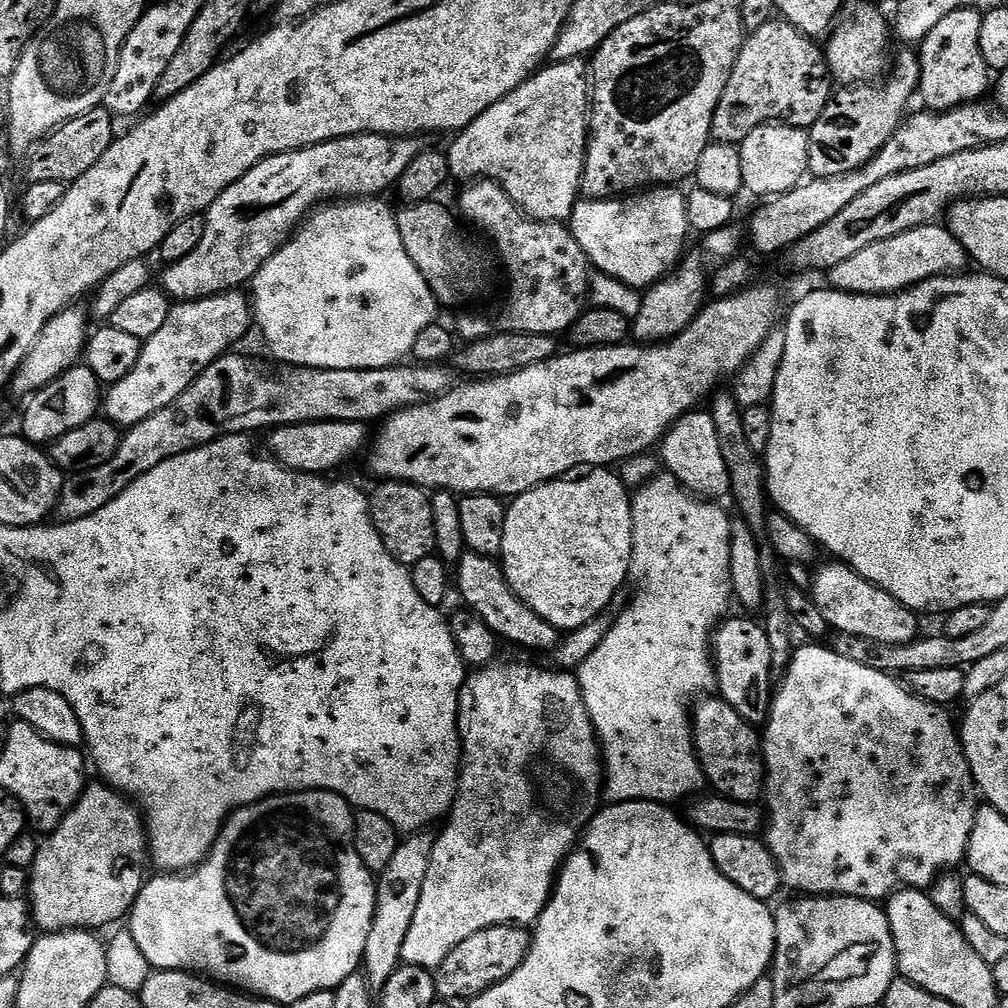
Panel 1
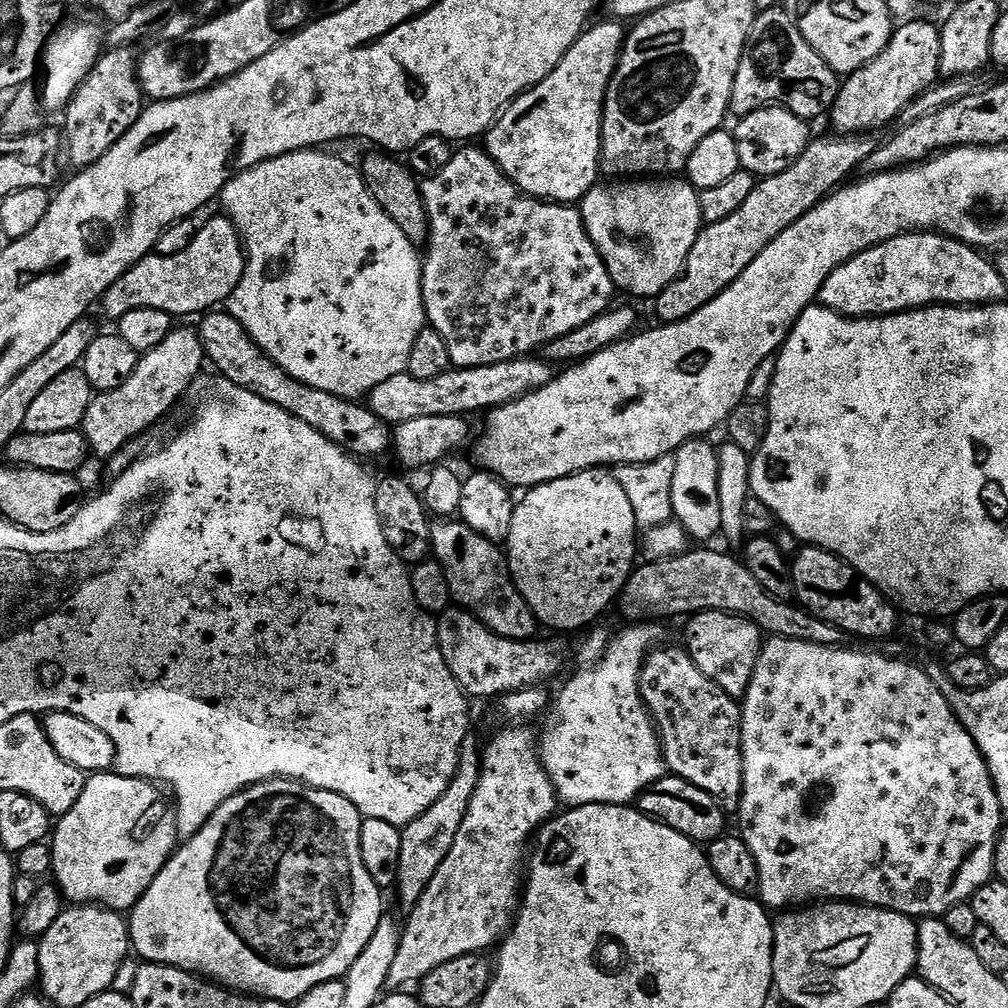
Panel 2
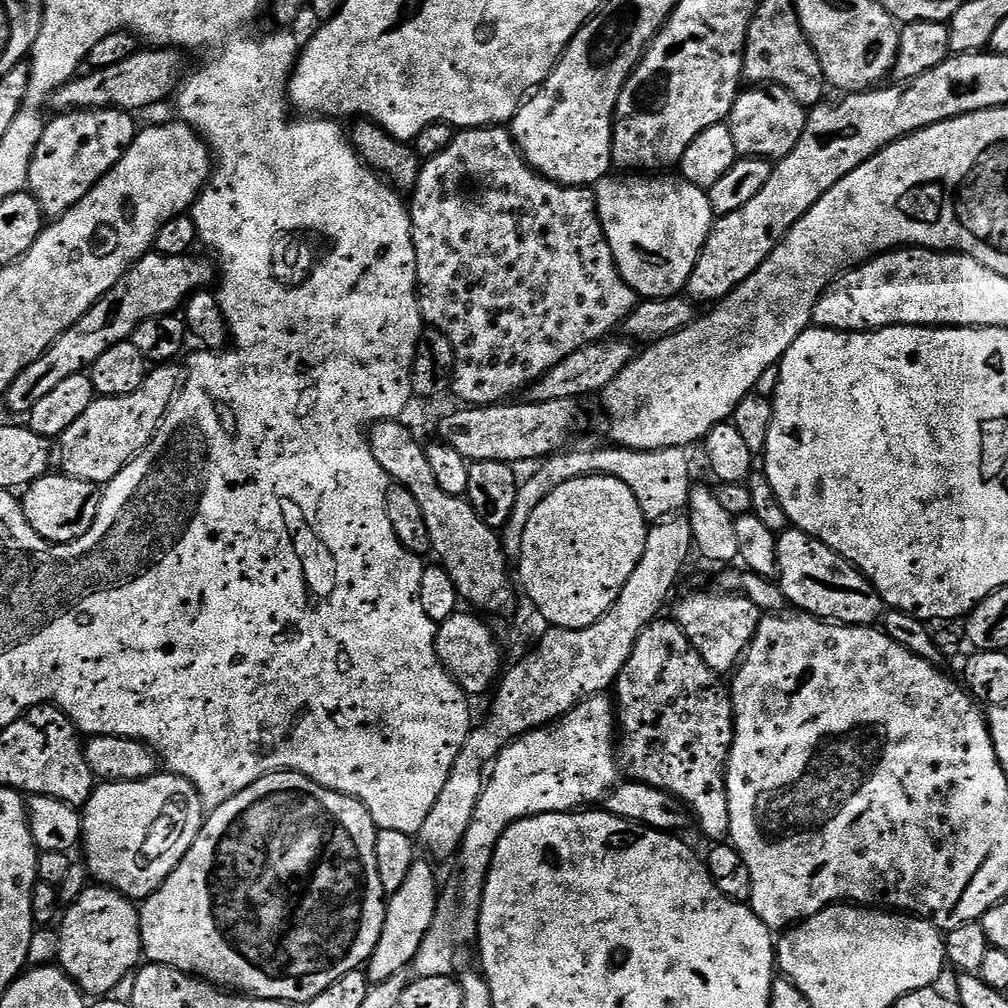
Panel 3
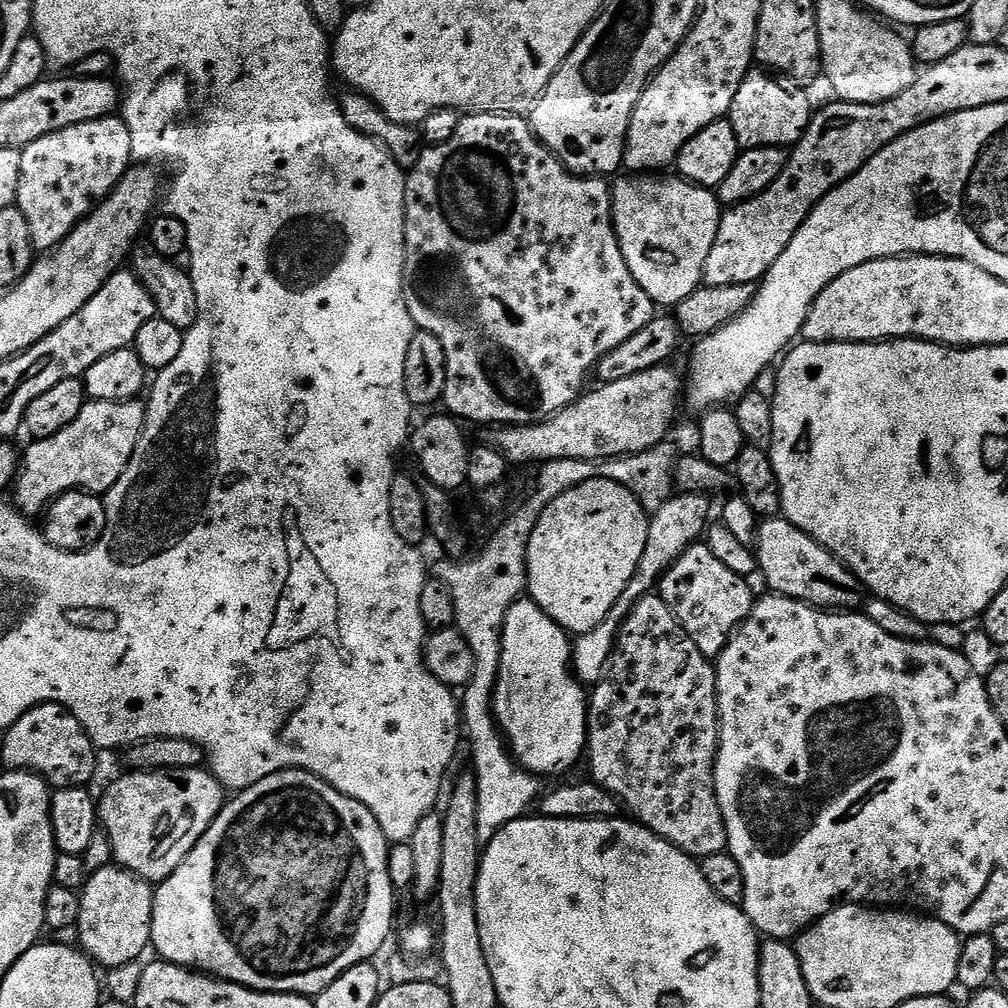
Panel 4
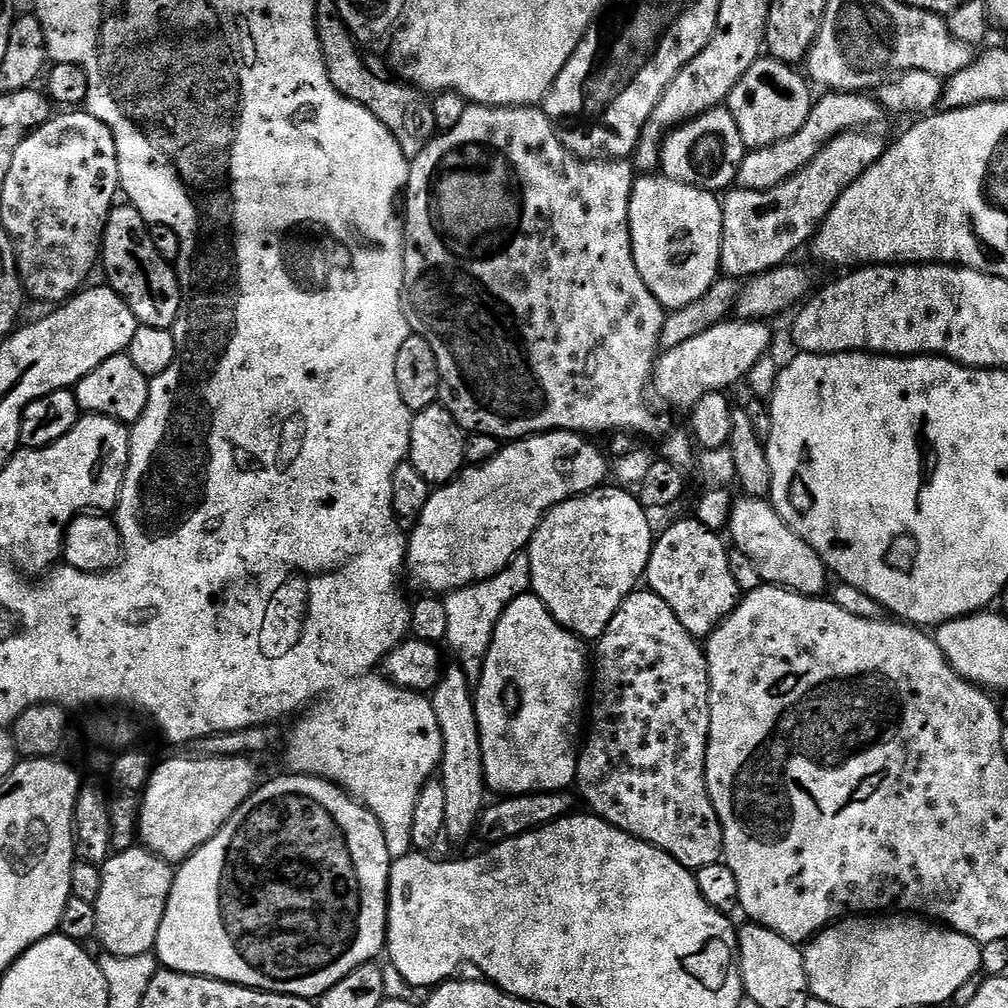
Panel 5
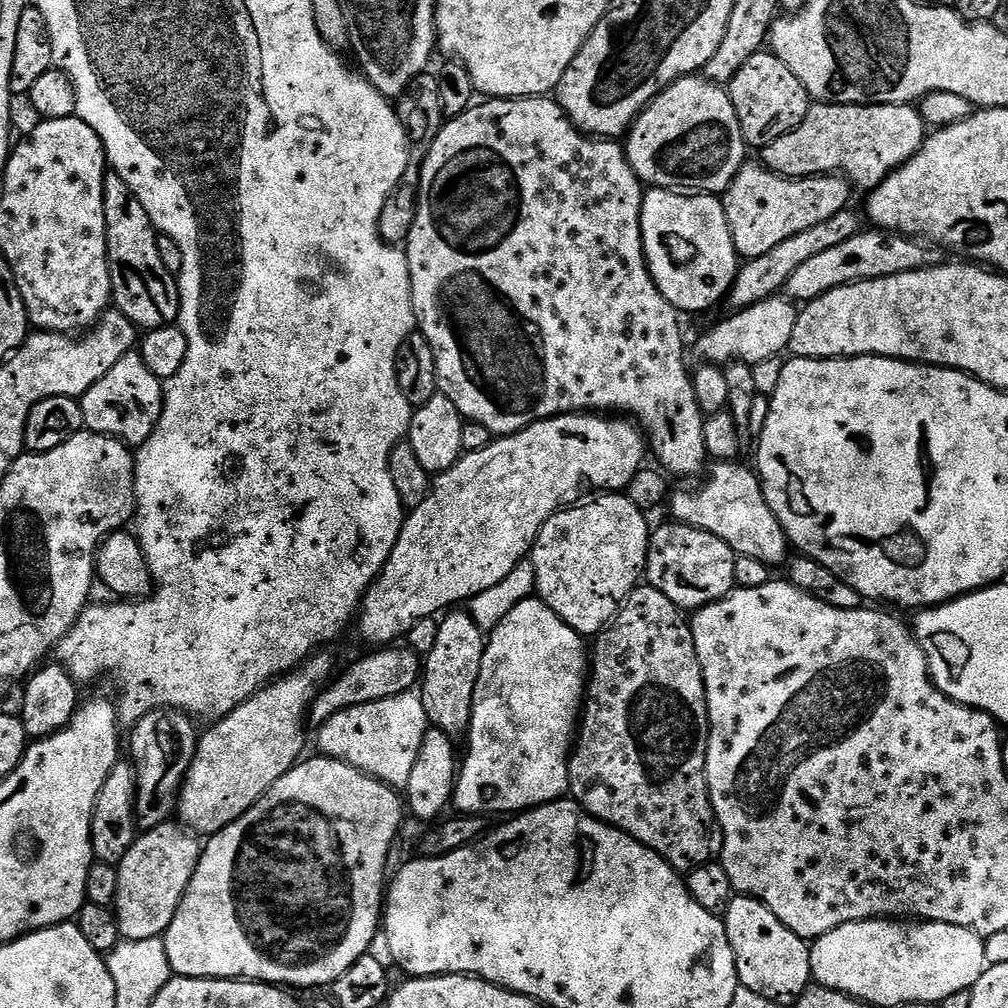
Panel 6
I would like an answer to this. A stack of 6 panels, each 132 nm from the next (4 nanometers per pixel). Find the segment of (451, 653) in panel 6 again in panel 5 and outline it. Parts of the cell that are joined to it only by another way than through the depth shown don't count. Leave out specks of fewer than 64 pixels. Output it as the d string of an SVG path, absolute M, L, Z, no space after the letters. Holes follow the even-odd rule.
M460 666L445 667L444 677L438 682L438 686L432 689L430 699L434 706L434 714L438 714L438 724L442 726L444 742L444 753L438 769L440 785L442 790L446 790L444 830L447 839L460 844L463 840L473 839L476 824L486 807L484 795L489 795L490 792L484 782L484 744L480 740L474 688L470 683L470 677Z

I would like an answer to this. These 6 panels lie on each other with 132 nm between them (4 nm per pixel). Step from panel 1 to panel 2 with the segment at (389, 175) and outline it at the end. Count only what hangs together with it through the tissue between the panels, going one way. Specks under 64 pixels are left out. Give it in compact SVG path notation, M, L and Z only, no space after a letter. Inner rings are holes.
M219 215L197 227L196 236L186 250L169 256L150 255L122 274L102 301L102 308L112 322L119 322L130 310L143 308L166 310L174 318L199 317L227 302L244 277L246 248L227 215Z

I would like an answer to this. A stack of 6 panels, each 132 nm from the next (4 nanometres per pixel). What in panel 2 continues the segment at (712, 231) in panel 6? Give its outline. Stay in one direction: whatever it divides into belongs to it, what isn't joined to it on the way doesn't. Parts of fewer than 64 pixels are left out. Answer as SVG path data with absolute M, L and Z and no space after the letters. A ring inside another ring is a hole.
M632 178L627 182L600 182L595 188L591 188L585 194L583 200L579 201L578 207L586 230L590 234L590 238L594 242L594 246L598 250L598 254L602 254L602 258L606 262L606 270L610 270L610 278L616 284L617 289L621 293L633 292L636 296L649 296L655 298L659 296L661 290L670 282L674 282L676 277L684 270L684 263L690 254L690 250L694 246L694 242L700 236L702 221L700 218L700 198L697 189L693 188L684 178Z

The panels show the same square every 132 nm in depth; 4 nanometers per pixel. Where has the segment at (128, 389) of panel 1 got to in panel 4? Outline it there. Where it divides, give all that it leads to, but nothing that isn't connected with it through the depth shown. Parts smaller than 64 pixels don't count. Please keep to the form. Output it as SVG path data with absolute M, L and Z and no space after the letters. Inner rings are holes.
M140 398L122 402L89 399L66 430L45 440L32 440L25 452L23 449L22 463L14 481L15 507L25 517L33 518L39 517L53 500L67 492L109 492L114 482L122 478L138 446L147 413L145 401Z

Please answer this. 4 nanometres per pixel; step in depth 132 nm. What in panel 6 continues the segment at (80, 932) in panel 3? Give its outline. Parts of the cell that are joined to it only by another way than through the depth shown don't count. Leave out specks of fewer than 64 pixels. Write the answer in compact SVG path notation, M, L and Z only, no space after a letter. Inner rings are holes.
M176 822L137 835L126 858L122 858L116 869L118 894L114 911L123 939L161 938L168 931L200 861L202 844L195 839L199 840L189 829Z

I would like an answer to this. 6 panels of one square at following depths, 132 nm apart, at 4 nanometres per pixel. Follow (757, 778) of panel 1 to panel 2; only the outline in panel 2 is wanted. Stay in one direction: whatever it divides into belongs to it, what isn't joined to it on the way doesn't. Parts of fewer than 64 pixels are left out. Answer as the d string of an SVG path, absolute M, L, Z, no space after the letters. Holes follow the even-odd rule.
M683 647L658 648L649 651L644 660L644 668L640 672L640 693L652 715L652 723L660 733L667 771L698 786L698 790L706 790L706 794L713 796L725 810L739 809L744 781L744 747L740 725L742 708L737 697L726 694L718 682L710 682L710 678L694 666L692 657Z

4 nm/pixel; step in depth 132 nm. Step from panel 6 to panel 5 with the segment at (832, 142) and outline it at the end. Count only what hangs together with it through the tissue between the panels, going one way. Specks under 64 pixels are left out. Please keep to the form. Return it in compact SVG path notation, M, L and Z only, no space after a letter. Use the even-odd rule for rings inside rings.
M829 91L821 100L819 97L813 103L810 118L806 118L806 126L802 126L798 134L790 134L790 138L774 142L770 146L745 151L738 166L735 187L745 188L751 192L765 192L774 186L785 184L799 174L835 136L841 136L844 132L871 129L873 127L871 124L878 123L880 119L885 119L885 116L879 99L871 95Z

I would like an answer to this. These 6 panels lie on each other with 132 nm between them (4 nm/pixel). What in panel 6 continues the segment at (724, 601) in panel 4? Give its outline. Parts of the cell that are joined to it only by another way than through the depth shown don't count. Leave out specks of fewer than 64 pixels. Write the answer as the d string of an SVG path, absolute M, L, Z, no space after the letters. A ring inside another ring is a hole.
M667 522L653 531L648 545L646 580L680 609L699 610L718 602L737 587L736 551L722 538L701 528L679 522Z

